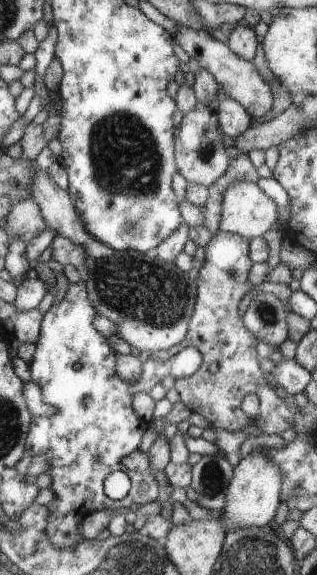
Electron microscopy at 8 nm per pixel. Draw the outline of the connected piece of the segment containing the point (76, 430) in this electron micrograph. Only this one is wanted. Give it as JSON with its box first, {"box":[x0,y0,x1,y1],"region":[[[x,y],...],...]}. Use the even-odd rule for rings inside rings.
{"box":[26,280,202,550],"region":[[[81,280],[77,284],[69,283],[69,288],[63,294],[63,300],[61,302],[54,300],[51,308],[43,316],[41,330],[35,342],[35,354],[33,360],[28,363],[31,381],[35,382],[37,386],[41,386],[43,400],[49,406],[57,409],[57,412],[51,416],[34,416],[31,420],[30,432],[26,439],[26,452],[31,456],[43,456],[49,462],[47,474],[52,478],[49,490],[54,494],[54,501],[47,505],[47,510],[49,510],[47,522],[49,524],[45,530],[49,542],[59,550],[75,548],[81,540],[85,540],[85,536],[79,530],[79,524],[83,522],[83,518],[87,514],[104,509],[114,510],[123,508],[123,506],[140,507],[159,498],[159,484],[153,474],[137,473],[129,470],[125,465],[125,459],[133,454],[133,450],[137,451],[143,434],[147,432],[147,426],[143,426],[143,420],[135,414],[131,404],[139,392],[149,393],[153,385],[160,383],[167,376],[173,376],[176,379],[193,376],[202,363],[202,354],[197,348],[185,347],[163,364],[153,361],[146,362],[147,378],[139,378],[139,382],[135,382],[135,384],[125,382],[115,372],[117,354],[109,346],[107,338],[103,334],[99,334],[99,330],[93,324],[97,315],[99,315],[98,308],[91,304],[90,296],[87,296],[85,281]],[[115,471],[129,474],[132,484],[129,494],[117,501],[107,498],[104,491],[106,478]]]}

